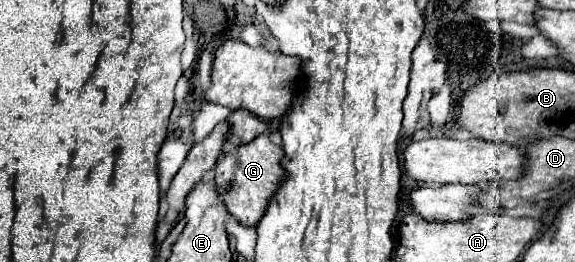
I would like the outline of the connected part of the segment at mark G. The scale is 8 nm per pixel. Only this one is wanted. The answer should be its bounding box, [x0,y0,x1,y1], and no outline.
[214,133,284,227]

